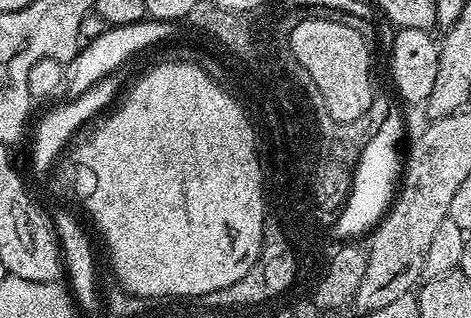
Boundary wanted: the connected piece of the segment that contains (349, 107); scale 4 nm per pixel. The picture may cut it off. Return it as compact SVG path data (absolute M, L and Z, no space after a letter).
M306 19L288 34L294 58L318 87L322 103L335 121L358 119L367 114L371 105L374 84L368 80L368 57L364 54L364 41L360 38L358 30L330 19Z

